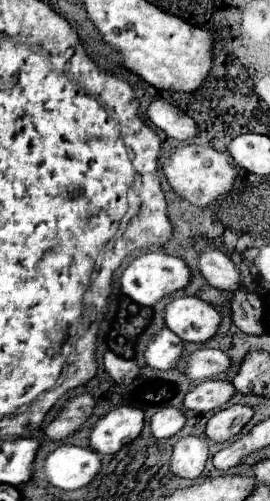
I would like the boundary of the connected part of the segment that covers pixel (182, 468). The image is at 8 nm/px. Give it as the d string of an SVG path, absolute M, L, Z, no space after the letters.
M188 436L182 438L176 446L174 446L174 454L170 460L170 470L172 474L176 474L178 478L188 478L188 480L196 480L208 460L208 444L202 438L196 436Z

